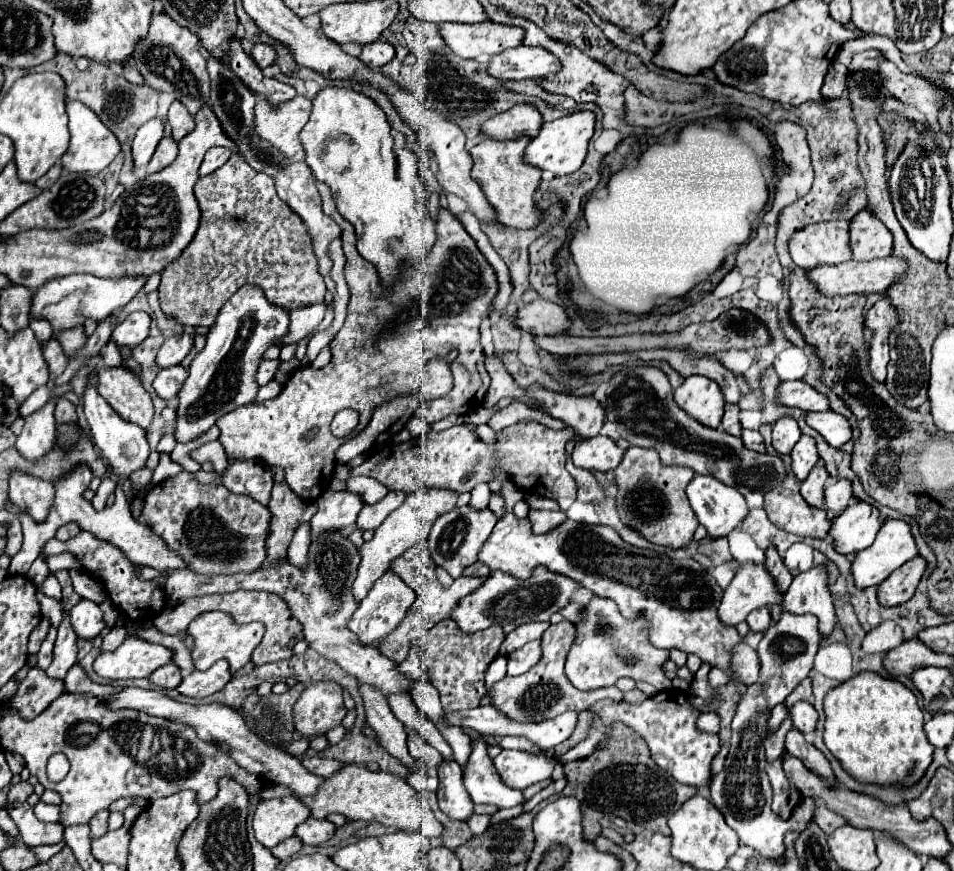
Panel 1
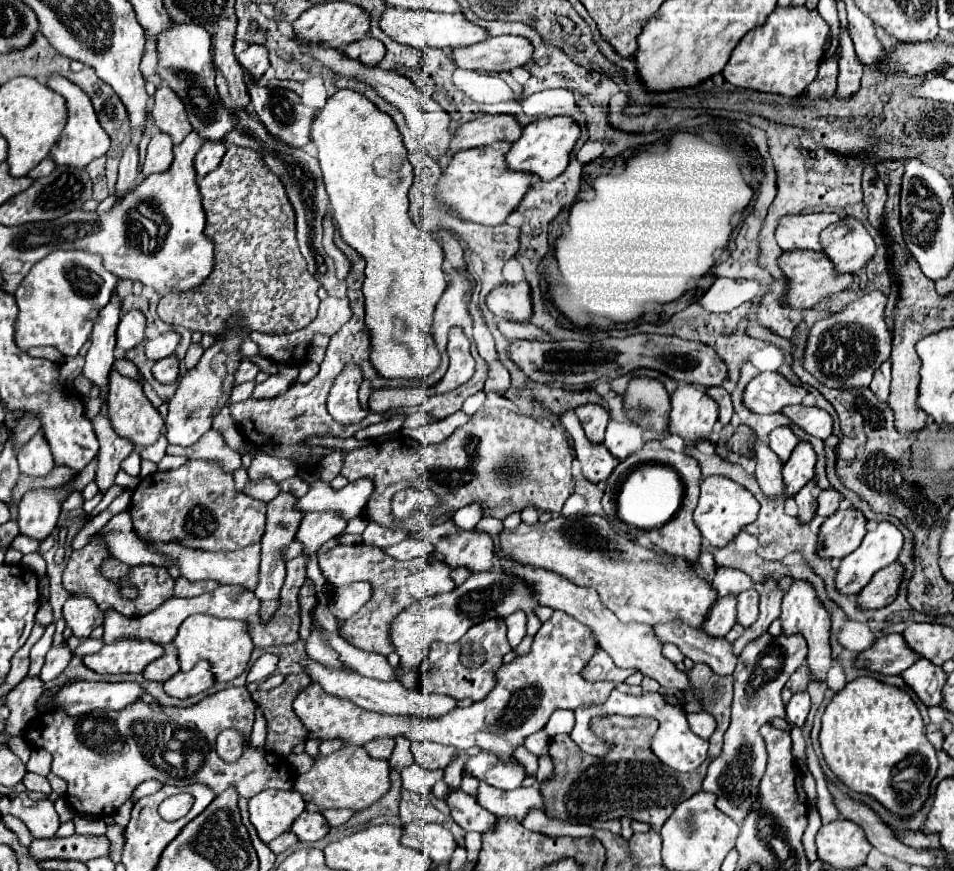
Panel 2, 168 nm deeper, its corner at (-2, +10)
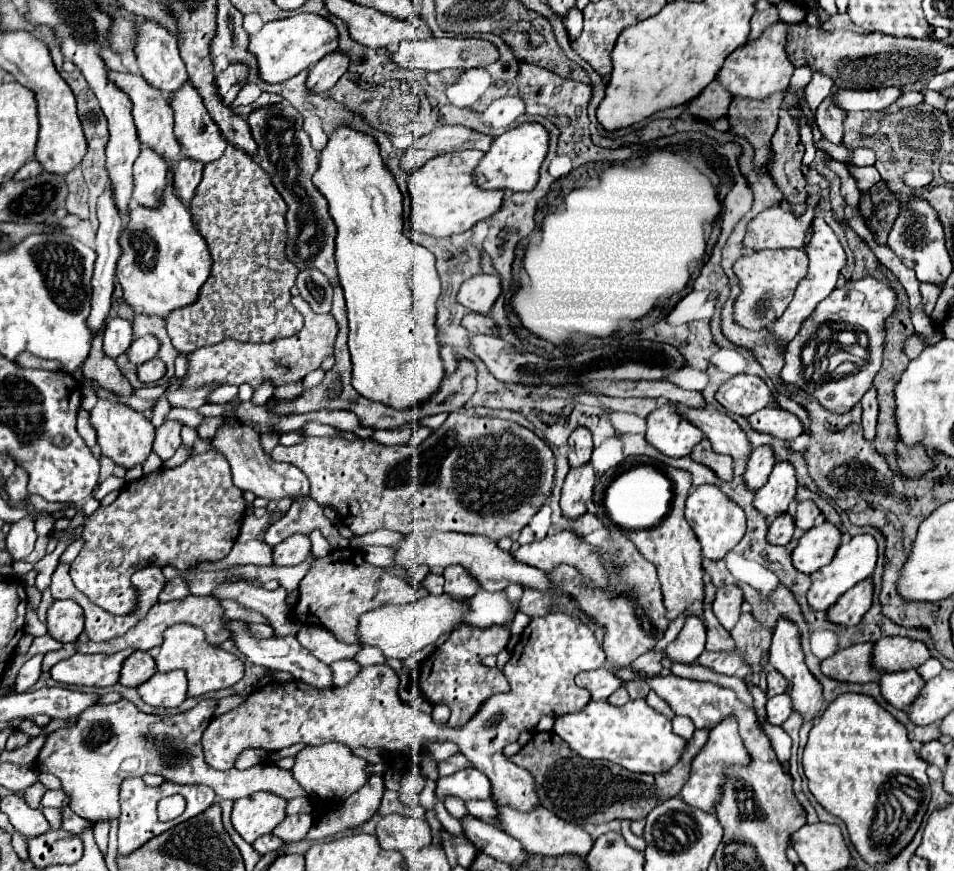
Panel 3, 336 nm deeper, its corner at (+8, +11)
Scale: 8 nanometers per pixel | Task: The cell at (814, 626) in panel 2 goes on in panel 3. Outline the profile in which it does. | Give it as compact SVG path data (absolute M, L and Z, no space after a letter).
M780 616L780 620L776 622L776 628L774 628L774 634L772 634L770 664L780 674L784 674L784 678L788 680L788 694L792 696L794 710L798 710L804 718L814 718L818 708L820 708L820 704L822 704L822 686L814 678L814 674L808 670L808 666L804 662L804 652L802 652L802 646L800 646L798 626L794 622L790 622L788 618L784 618L784 616Z

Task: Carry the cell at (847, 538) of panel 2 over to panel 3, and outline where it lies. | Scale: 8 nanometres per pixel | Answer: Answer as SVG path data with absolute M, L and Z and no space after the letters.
M822 522L810 528L798 540L798 546L792 552L792 564L796 566L796 570L804 574L812 574L820 570L834 558L840 546L840 538L842 532L832 522Z

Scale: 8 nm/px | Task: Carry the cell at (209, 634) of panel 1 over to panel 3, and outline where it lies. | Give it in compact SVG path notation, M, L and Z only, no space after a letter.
M174 624L164 632L164 644L156 652L158 672L170 672L176 668L184 668L188 674L188 696L202 696L212 690L234 686L244 674L244 662L232 652L222 650L206 640L204 632L198 626L190 624Z

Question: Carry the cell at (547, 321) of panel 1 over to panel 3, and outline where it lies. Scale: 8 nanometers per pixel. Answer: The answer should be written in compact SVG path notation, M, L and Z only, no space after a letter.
M478 274L466 280L458 292L458 302L472 312L488 314L502 292L502 284L498 276Z

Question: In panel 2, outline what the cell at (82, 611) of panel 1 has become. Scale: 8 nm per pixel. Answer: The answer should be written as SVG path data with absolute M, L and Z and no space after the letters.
M72 595L64 603L62 617L66 625L72 629L74 637L88 637L104 621L104 613L96 607L94 601L78 595Z

